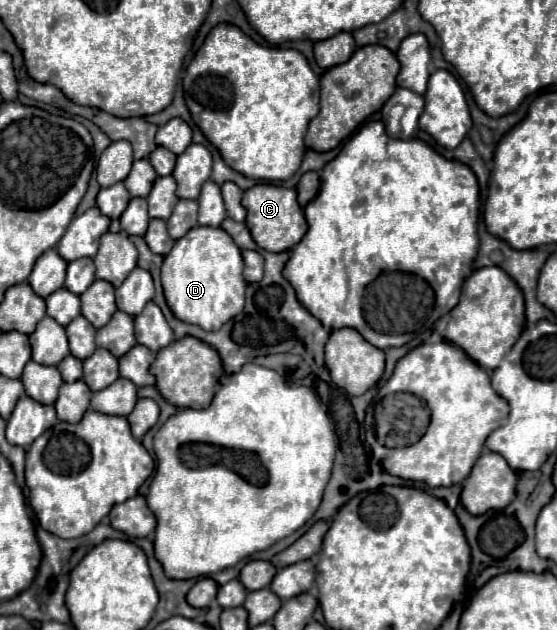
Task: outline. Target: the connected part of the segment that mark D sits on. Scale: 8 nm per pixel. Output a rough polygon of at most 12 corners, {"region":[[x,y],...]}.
{"region":[[194,226],[162,264],[178,320],[220,330],[244,308],[240,248]]}

